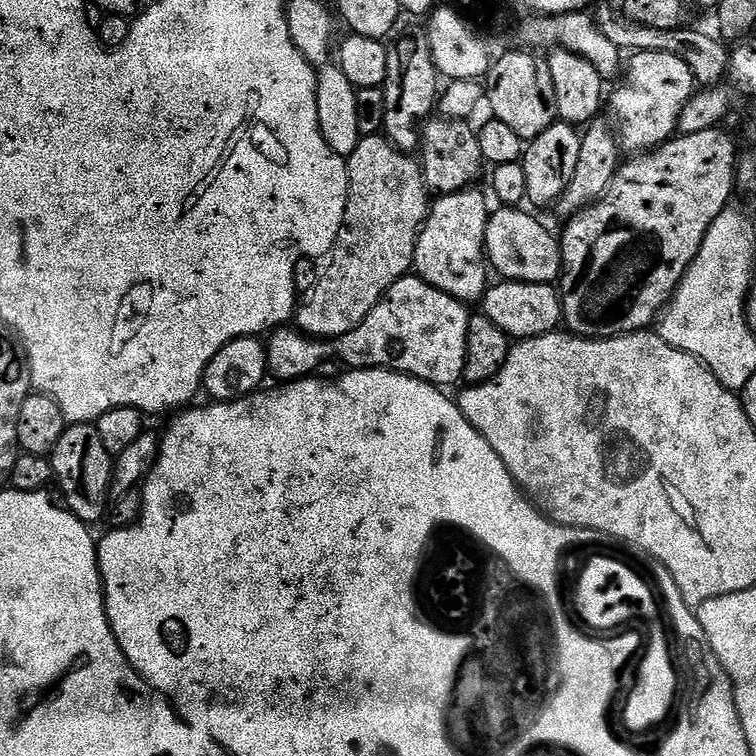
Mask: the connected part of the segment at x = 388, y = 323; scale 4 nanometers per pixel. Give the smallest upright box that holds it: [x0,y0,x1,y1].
[342,274,474,382]

